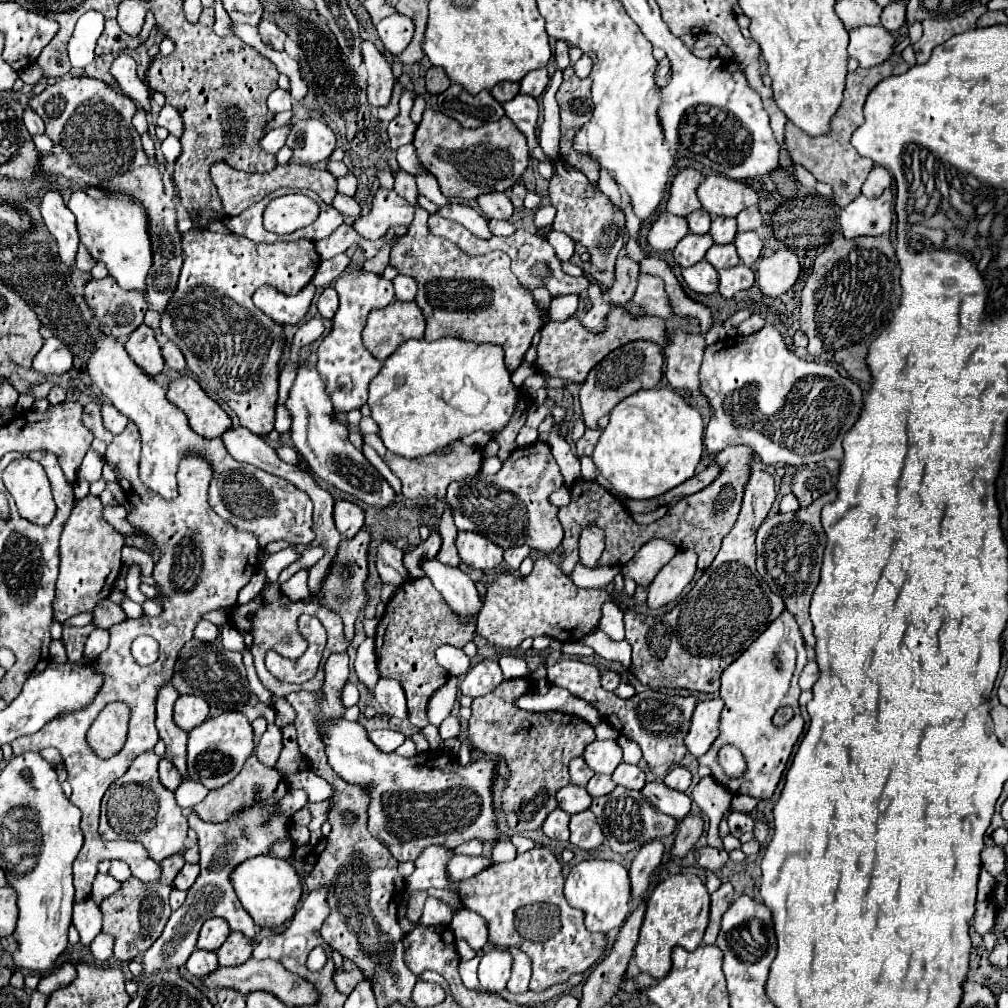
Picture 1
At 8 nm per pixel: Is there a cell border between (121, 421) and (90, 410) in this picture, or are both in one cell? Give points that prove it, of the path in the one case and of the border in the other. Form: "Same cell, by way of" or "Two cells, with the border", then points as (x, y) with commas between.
Two cells, with the border (101, 402), (103, 424), (114, 435)

